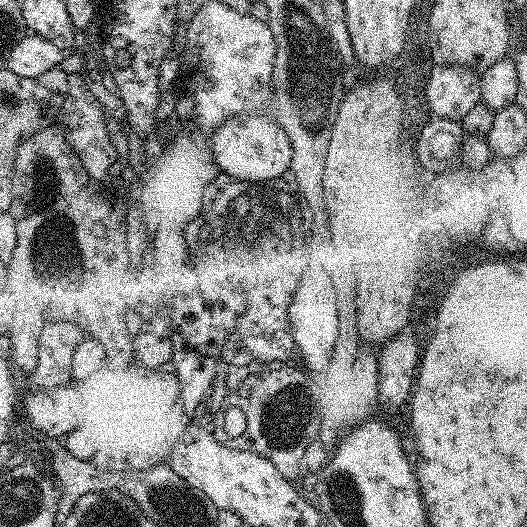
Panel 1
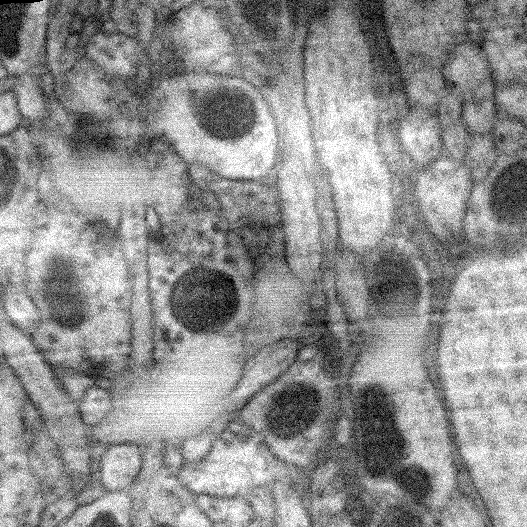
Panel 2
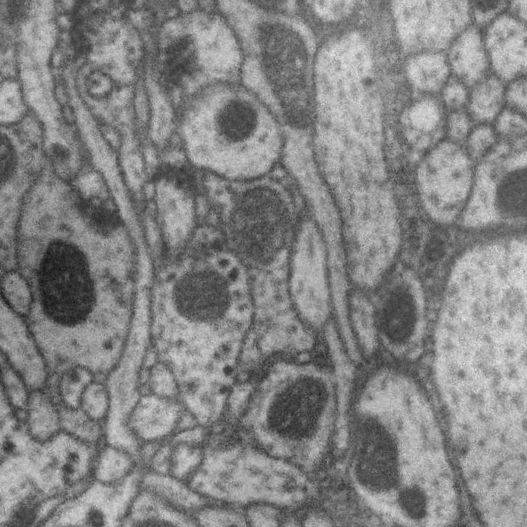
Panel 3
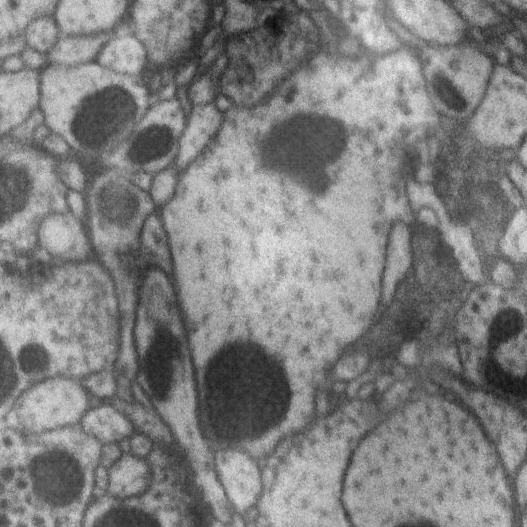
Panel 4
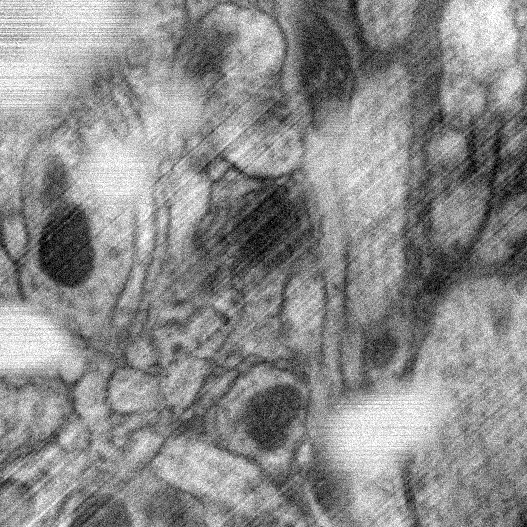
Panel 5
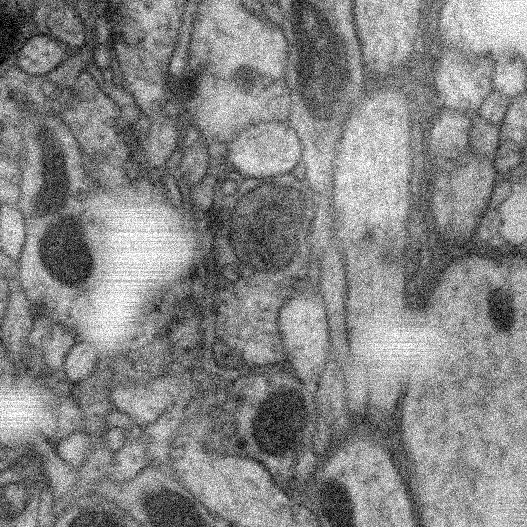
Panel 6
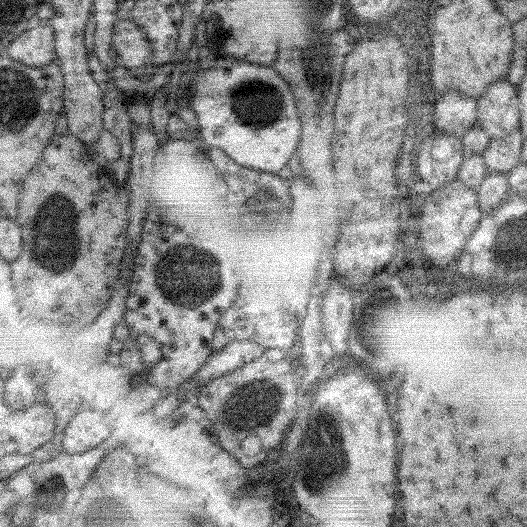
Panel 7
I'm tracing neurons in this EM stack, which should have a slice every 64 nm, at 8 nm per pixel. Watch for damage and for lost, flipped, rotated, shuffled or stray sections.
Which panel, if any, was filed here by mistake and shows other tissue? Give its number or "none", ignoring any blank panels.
4

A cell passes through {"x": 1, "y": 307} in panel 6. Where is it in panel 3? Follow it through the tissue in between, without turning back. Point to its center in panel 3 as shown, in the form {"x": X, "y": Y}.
{"x": 17, "y": 392}

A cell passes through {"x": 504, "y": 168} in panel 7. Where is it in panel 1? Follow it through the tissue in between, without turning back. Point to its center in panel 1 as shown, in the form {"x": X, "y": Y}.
{"x": 509, "y": 135}

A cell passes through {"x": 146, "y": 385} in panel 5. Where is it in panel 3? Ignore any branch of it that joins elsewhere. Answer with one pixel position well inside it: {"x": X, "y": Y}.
{"x": 153, "y": 418}

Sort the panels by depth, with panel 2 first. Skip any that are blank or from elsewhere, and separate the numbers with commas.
2, 7, 3, 5, 1, 6

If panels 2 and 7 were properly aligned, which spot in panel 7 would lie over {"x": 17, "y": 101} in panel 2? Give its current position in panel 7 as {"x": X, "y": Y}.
{"x": 55, "y": 38}

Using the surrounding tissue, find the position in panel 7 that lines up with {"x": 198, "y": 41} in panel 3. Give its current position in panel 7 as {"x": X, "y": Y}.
{"x": 236, "y": 24}

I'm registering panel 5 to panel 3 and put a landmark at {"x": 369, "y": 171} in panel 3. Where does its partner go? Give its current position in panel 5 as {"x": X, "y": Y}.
{"x": 386, "y": 195}

